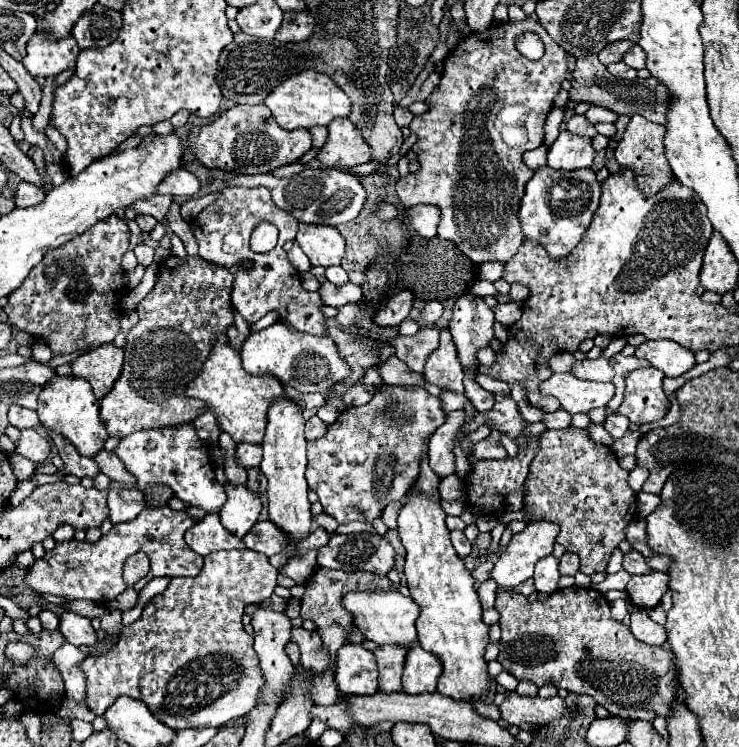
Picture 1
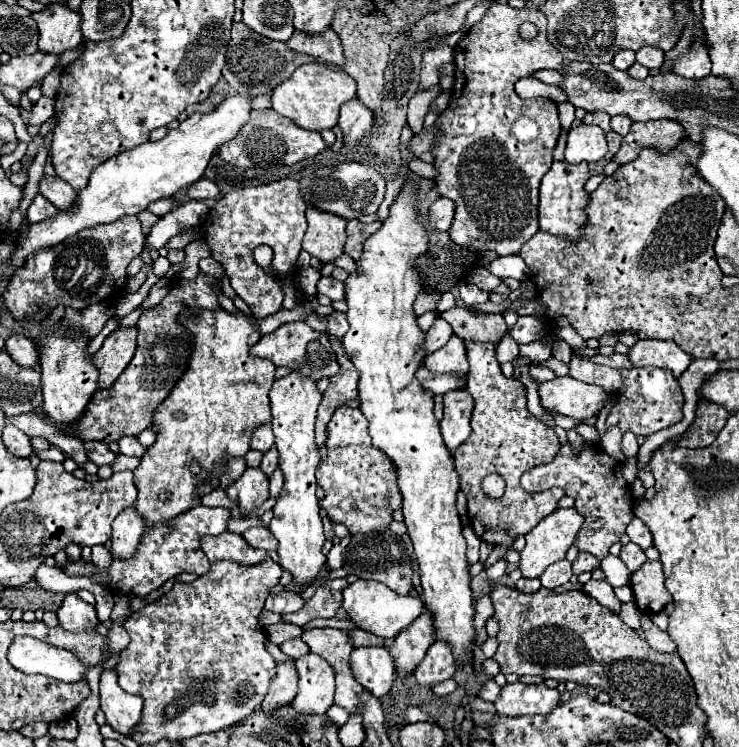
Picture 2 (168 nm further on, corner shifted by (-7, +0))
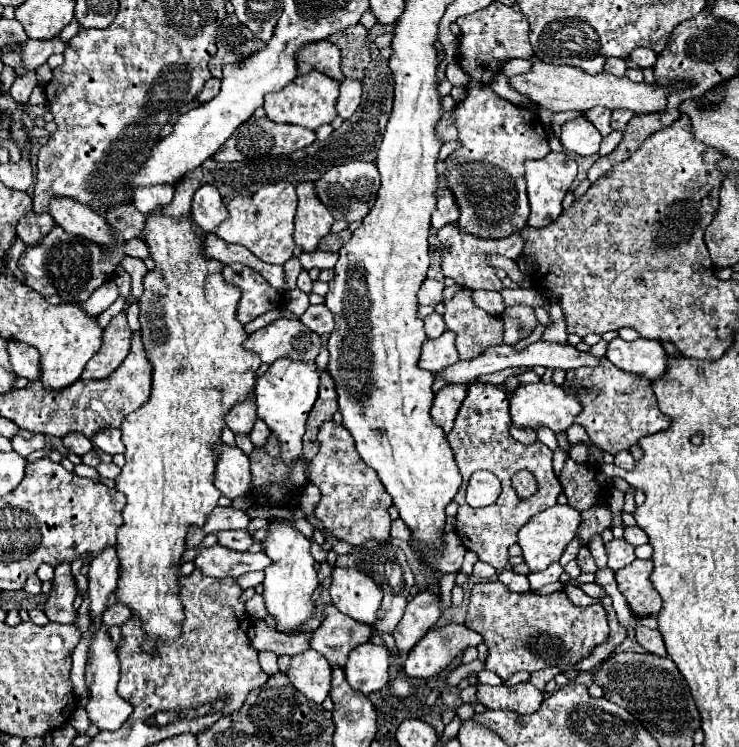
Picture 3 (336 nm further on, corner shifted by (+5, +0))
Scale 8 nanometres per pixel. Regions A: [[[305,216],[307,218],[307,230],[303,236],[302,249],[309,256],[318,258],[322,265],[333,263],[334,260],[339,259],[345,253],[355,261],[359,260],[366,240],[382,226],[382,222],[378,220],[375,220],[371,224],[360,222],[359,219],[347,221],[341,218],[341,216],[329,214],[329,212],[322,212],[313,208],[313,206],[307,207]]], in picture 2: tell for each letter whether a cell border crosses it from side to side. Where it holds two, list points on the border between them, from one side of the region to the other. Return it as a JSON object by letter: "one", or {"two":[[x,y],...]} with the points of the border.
{"A":{"two":[[347,221],[345,226],[346,239],[343,245],[345,252]]}}

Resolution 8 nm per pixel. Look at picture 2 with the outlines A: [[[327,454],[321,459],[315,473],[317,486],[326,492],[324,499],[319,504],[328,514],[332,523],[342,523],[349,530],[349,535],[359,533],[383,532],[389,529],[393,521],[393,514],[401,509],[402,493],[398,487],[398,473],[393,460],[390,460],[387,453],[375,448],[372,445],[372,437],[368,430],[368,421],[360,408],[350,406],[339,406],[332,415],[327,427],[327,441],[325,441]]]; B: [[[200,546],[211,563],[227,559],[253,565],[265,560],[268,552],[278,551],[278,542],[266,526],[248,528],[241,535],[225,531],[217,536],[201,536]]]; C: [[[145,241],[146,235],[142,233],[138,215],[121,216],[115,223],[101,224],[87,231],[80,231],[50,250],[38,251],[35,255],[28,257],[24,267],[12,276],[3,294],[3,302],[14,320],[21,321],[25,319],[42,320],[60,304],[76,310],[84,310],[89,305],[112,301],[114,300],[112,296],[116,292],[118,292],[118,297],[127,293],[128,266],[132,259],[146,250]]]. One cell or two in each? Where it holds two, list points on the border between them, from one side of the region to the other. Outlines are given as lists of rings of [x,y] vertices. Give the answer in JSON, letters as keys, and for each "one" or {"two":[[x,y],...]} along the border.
{"A":"one","B":{"two":[[240,535],[253,547],[263,549],[267,553]]},"C":"one"}

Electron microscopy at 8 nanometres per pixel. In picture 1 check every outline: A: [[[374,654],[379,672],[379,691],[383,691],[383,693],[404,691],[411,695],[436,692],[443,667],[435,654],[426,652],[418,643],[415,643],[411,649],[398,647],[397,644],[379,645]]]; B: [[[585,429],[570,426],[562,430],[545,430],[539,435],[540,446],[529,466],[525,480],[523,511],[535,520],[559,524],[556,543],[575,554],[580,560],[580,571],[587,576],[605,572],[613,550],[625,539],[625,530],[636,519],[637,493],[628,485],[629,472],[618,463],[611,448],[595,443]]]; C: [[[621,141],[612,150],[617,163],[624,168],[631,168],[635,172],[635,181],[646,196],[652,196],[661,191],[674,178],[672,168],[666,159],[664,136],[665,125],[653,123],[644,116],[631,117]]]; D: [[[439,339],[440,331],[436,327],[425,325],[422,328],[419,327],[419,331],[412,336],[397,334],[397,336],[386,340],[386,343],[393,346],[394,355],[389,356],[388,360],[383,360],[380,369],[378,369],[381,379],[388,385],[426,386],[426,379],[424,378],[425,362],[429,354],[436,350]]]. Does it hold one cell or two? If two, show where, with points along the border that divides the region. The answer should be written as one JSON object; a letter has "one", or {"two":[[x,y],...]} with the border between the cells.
{"A":{"two":[[410,649],[404,659],[401,674],[402,690]]},"B":"one","C":"one","D":{"two":[[394,355],[414,371],[423,373]]}}

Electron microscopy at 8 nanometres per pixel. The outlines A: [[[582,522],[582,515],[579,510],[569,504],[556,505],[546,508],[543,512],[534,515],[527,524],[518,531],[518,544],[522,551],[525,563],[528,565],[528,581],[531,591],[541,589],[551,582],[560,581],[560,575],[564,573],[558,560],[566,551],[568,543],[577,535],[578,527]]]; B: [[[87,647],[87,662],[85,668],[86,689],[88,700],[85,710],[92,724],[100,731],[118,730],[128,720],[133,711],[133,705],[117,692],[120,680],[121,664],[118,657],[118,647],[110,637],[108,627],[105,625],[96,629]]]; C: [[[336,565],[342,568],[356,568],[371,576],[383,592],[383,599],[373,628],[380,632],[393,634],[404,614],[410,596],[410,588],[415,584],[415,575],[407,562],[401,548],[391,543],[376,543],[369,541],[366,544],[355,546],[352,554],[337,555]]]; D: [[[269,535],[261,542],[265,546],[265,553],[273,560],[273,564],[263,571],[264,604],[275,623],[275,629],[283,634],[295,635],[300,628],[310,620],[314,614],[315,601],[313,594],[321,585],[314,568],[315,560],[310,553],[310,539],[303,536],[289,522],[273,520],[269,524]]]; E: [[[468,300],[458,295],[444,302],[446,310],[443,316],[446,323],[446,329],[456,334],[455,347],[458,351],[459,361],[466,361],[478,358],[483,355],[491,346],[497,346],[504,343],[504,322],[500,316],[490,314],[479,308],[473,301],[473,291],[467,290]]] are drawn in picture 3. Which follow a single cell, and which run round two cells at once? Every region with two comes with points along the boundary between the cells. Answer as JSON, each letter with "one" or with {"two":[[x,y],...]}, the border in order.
{"A":{"two":[[557,562],[552,561],[545,568],[530,573]]},"B":"one","C":"one","D":"one","E":"one"}

